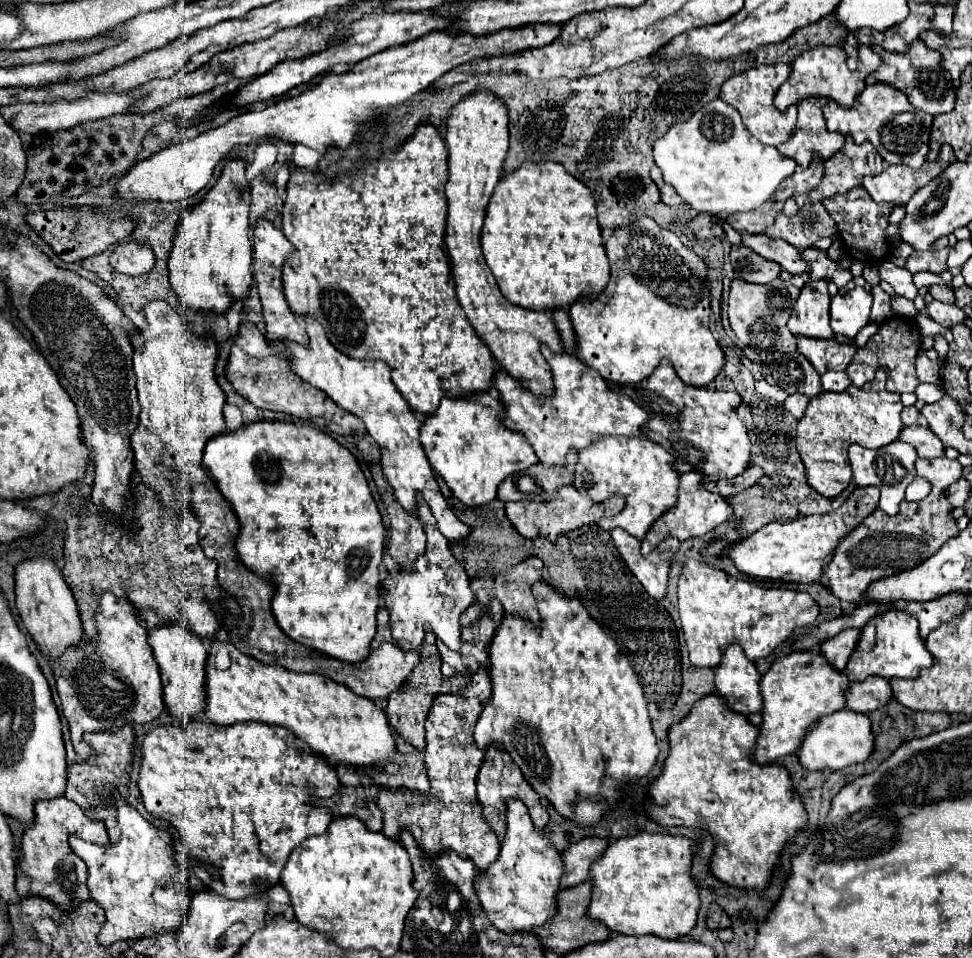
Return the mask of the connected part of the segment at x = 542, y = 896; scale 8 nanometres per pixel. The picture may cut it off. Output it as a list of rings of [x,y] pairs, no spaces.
[[[511,799],[507,803],[507,833],[499,859],[489,867],[489,871],[479,873],[479,879],[475,879],[477,895],[489,921],[507,935],[531,933],[535,927],[543,927],[557,913],[561,875],[561,853],[543,833],[535,829],[527,807],[521,801]]]

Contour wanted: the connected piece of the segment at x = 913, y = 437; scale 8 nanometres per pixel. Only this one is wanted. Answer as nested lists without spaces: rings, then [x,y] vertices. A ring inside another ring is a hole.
[[[905,425],[901,429],[901,435],[899,435],[899,441],[903,443],[909,443],[917,449],[919,457],[923,459],[933,459],[933,457],[941,457],[945,453],[945,447],[943,443],[937,439],[937,435],[933,435],[927,427],[923,425]]]

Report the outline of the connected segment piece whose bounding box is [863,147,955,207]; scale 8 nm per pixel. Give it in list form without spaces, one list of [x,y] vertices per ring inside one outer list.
[[[943,147],[941,155],[933,163],[925,163],[921,169],[913,171],[909,167],[893,167],[887,165],[881,175],[865,177],[863,187],[877,203],[891,203],[895,207],[903,207],[915,195],[917,189],[925,187],[931,179],[941,175],[949,163],[955,161],[955,153],[951,147]]]

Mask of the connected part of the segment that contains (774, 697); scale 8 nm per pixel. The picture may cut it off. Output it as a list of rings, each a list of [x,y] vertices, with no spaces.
[[[793,651],[777,659],[771,669],[761,679],[763,697],[763,723],[757,737],[755,761],[773,763],[779,757],[797,753],[801,739],[805,739],[807,729],[819,721],[823,715],[831,715],[845,707],[845,691],[849,689],[849,679],[845,673],[825,661],[817,651]]]

